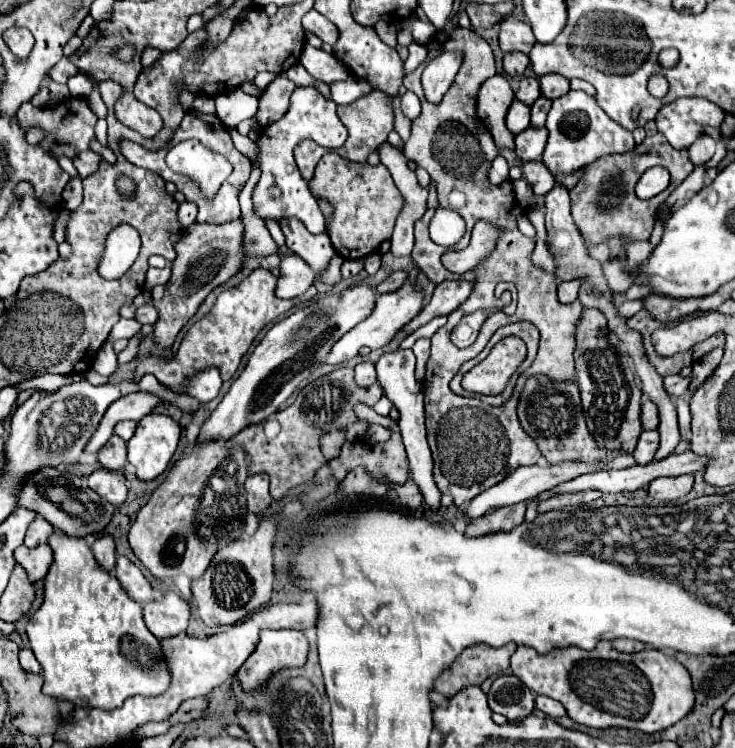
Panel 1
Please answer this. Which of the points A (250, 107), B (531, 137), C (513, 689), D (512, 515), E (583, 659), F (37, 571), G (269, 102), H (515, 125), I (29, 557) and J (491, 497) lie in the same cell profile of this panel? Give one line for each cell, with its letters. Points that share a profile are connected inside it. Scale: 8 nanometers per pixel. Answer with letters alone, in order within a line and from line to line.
A
B
C
D
E
F I
G
H
J

